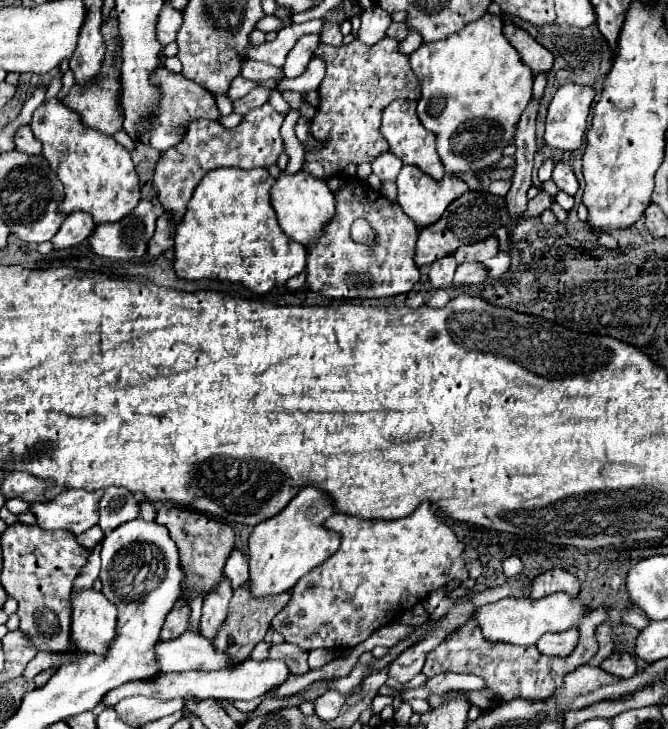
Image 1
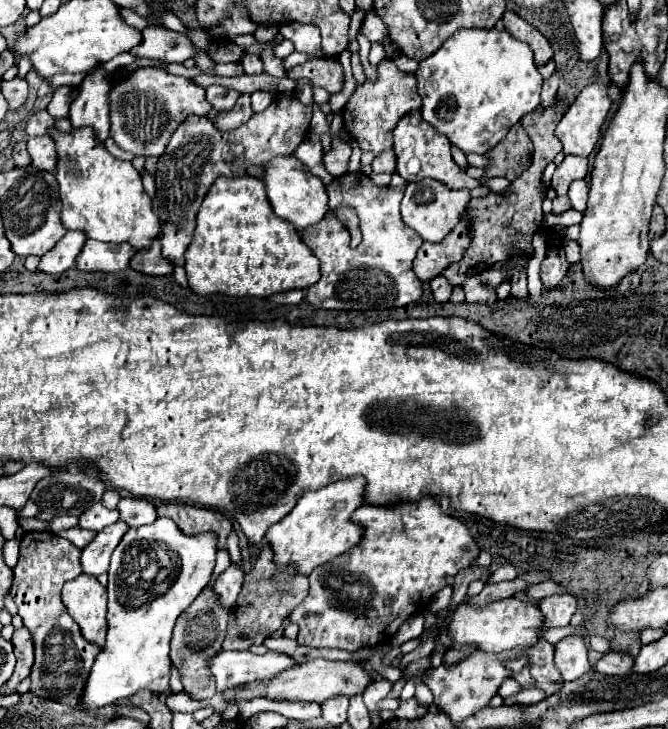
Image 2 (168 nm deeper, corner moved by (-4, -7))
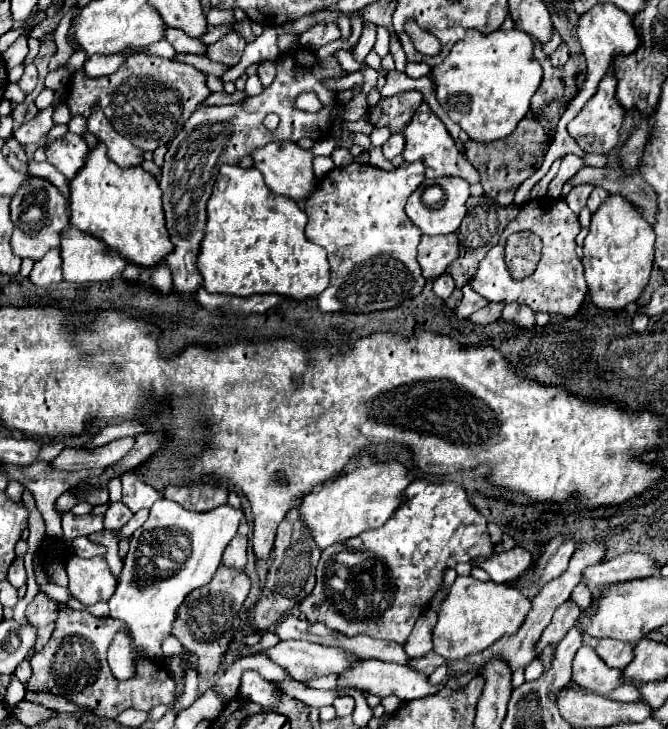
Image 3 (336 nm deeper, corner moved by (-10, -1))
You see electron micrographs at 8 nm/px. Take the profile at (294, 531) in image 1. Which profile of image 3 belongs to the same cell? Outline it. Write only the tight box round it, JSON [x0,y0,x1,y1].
[297,460,409,550]

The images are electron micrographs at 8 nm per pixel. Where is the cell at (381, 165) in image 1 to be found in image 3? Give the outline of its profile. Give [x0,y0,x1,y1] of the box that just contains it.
[383,134,405,160]

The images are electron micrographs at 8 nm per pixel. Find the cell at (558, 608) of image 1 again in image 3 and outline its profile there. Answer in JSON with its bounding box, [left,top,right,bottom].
[433,576,531,660]

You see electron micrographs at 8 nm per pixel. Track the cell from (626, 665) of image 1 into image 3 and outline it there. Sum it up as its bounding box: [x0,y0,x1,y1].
[595,638,633,670]

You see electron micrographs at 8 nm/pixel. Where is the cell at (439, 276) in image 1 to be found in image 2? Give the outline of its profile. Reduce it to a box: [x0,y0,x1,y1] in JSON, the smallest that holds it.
[431,276,453,304]

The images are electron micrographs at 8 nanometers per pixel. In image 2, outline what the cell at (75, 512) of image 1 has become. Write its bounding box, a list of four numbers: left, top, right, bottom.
[79,502,119,532]

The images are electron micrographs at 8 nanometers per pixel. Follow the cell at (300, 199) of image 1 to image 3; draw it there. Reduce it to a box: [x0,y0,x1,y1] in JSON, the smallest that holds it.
[251,142,315,202]

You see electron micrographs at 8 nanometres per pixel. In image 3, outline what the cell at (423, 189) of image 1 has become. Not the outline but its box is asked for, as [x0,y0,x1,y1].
[405,176,469,234]

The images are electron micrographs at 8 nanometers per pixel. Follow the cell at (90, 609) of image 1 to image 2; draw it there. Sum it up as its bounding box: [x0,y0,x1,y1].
[63,574,107,648]

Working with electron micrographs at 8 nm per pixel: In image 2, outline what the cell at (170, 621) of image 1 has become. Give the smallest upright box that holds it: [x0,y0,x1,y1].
[171,586,229,700]

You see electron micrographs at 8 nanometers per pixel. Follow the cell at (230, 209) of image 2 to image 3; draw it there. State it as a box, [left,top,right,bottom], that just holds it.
[197,164,329,300]

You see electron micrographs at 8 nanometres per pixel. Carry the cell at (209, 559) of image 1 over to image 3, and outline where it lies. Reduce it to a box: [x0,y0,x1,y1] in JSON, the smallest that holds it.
[163,484,227,512]

